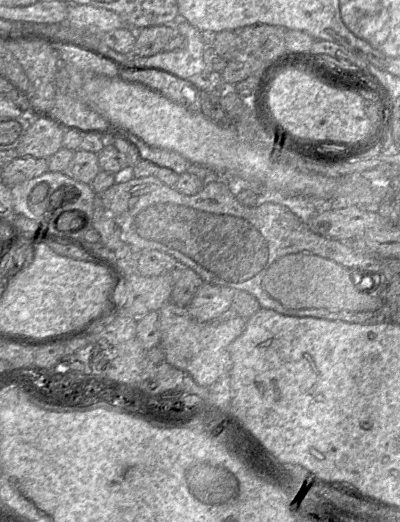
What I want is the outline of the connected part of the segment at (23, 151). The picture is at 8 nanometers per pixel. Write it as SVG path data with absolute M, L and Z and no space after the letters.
M46 119L32 120L16 151L19 157L49 159L62 148L64 130Z

